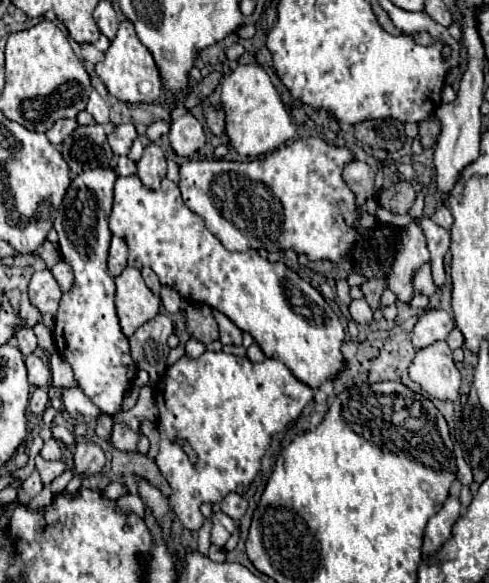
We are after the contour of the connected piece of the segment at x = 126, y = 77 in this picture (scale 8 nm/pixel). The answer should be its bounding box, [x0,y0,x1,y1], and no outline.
[96,21,162,105]

